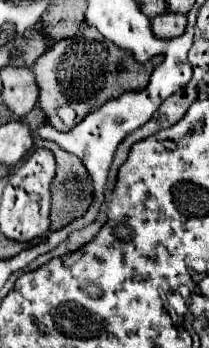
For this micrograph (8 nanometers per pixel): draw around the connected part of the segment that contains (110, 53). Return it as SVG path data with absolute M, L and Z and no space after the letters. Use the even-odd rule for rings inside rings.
M82 28L80 36L56 42L48 52L44 52L32 66L40 96L38 106L46 116L46 122L56 130L74 128L86 114L100 108L112 98L124 92L144 90L148 86L152 70L162 62L162 58L152 58L148 64L136 64L126 50L116 48L110 40L100 36L96 28Z

